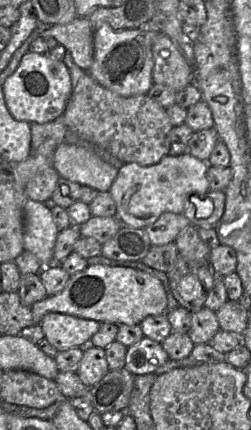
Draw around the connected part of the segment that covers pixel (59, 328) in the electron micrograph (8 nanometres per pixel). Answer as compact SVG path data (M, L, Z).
M47 313L40 322L45 339L58 352L86 347L98 332L100 324L95 320L63 313Z

